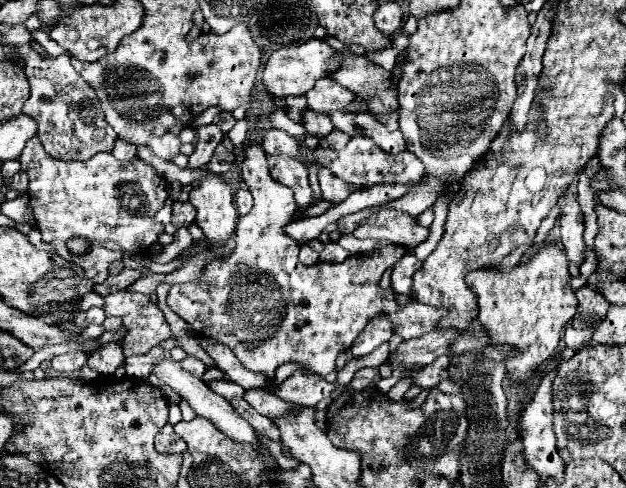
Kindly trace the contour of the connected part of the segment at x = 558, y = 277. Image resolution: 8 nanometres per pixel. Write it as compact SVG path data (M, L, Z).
M542 242L528 260L508 272L478 268L466 274L466 282L478 296L478 320L490 332L492 344L510 344L520 350L518 356L506 360L506 370L514 380L530 378L536 366L554 354L564 326L576 314L578 300L570 288L572 276L566 262L568 258L560 242Z

